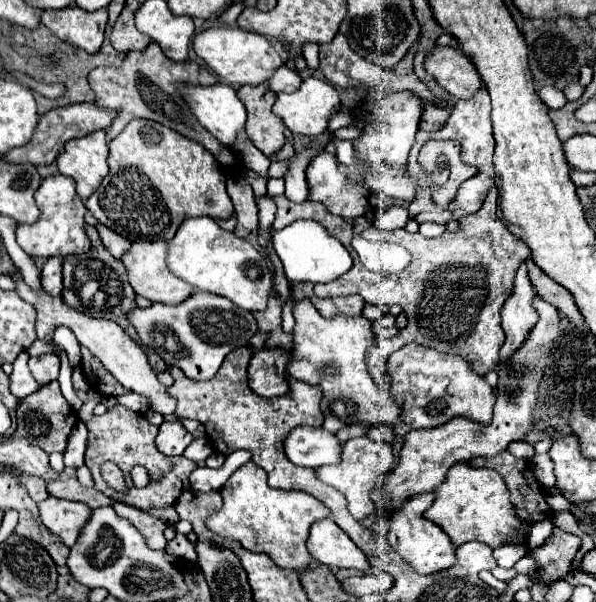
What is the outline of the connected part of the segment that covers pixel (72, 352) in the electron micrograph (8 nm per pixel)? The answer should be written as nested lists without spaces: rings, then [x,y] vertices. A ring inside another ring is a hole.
[[[59,326],[56,328],[53,335],[53,341],[63,347],[63,349],[66,351],[71,366],[74,367],[80,365],[80,344],[69,328],[65,326]]]

